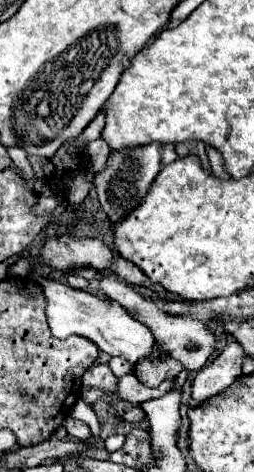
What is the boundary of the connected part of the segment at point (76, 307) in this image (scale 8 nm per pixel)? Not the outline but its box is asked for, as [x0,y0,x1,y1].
[33,273,155,365]

